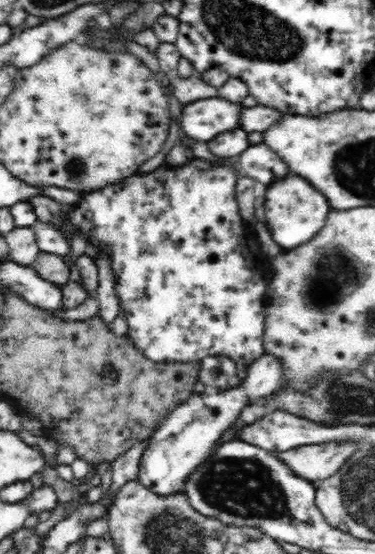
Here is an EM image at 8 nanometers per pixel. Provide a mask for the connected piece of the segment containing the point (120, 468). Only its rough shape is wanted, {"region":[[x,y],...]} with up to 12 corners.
{"region":[[145,443],[112,463],[110,500],[128,481],[137,480]]}

